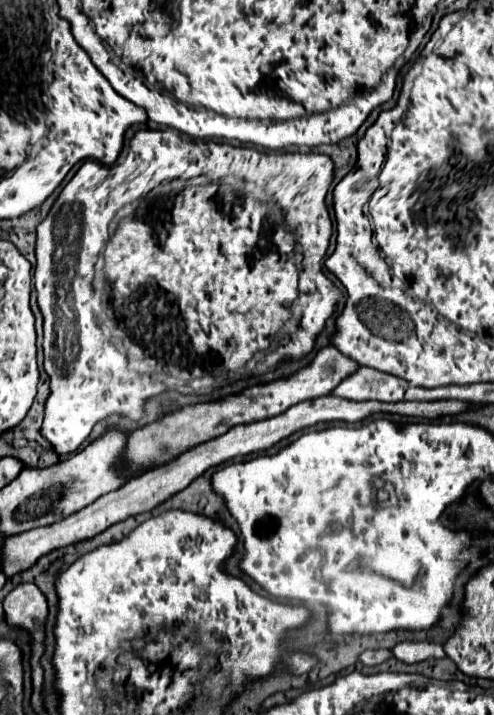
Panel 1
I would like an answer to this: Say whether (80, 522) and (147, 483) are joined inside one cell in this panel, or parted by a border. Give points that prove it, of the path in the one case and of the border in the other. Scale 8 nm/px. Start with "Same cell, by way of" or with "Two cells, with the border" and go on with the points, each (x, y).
Same cell, by way of (114, 504)

